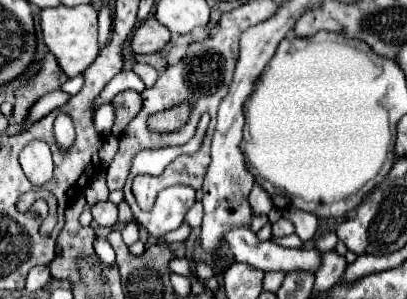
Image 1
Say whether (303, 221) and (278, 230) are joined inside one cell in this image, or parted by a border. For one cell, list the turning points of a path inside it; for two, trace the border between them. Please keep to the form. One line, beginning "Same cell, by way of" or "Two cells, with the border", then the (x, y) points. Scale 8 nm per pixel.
Two cells, with the border (284, 217), (286, 219), (289, 219), (293, 223), (293, 226), (295, 226), (295, 233)

